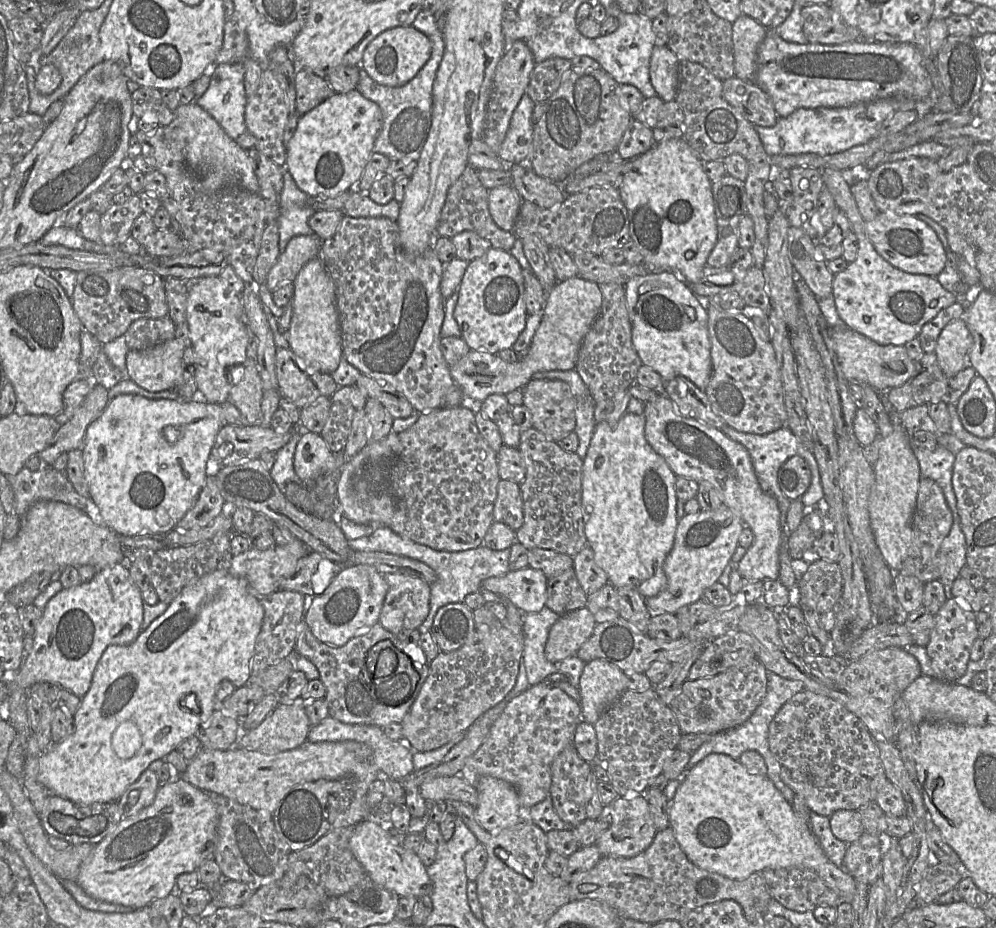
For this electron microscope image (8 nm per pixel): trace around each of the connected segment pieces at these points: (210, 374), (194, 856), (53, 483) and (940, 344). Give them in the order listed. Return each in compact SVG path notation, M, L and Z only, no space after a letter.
M208 276L197 279L183 279L190 282L186 305L186 322L189 327L189 338L196 356L196 386L199 397L212 404L222 404L229 400L230 391L242 378L244 362L247 360L248 343L247 325L244 308L240 298L219 276Z
M182 779L162 783L150 806L135 816L123 818L111 833L94 846L81 866L76 883L95 899L129 906L135 910L147 907L153 901L176 892L176 879L179 875L194 872L205 860L213 858L218 821L216 806L209 793Z
M42 462L42 469L40 470L31 471L24 467L16 475L7 477L14 491L15 512L19 517L23 517L30 506L38 501L62 502L85 512L89 498L85 498L75 491L72 483L68 479L66 471L57 471Z
M963 318L950 321L942 329L934 353L941 370L949 380L968 365L972 344L972 335Z

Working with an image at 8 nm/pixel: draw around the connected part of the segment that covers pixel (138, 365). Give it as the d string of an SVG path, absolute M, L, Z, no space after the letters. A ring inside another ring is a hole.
M177 338L143 350L128 350L128 378L150 392L174 389L182 375L185 344Z

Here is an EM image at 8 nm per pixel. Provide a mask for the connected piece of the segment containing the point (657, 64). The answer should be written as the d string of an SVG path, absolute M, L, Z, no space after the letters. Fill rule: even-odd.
M667 45L654 46L649 65L650 81L657 96L664 102L676 98L678 71L679 60Z

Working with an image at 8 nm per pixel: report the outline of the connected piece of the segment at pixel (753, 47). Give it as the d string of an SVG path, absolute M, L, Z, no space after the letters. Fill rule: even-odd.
M744 14L732 23L734 77L755 82L758 49L767 33L768 29Z

